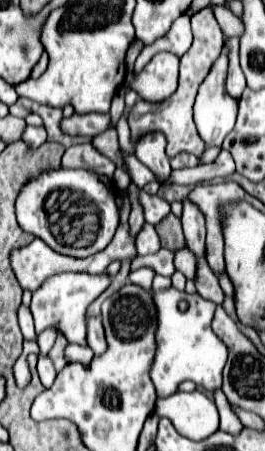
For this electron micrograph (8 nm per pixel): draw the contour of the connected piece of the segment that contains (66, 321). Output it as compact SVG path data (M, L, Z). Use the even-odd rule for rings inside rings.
M59 273L51 275L31 299L31 313L35 319L37 335L47 327L55 327L59 335L65 335L71 343L85 343L85 313L87 307L109 287L109 275L87 275L87 273Z

